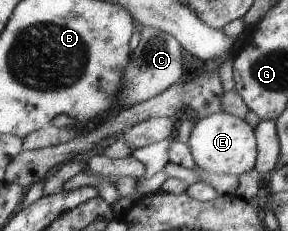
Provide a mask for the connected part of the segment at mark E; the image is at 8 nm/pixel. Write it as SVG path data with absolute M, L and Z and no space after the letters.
M214 112L195 123L188 145L199 167L218 174L242 175L257 167L259 146L255 128L245 118L229 112Z

